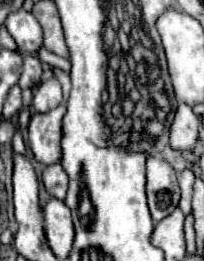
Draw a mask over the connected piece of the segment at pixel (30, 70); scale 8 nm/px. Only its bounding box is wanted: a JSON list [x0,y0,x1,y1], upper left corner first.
[18,54,42,88]

